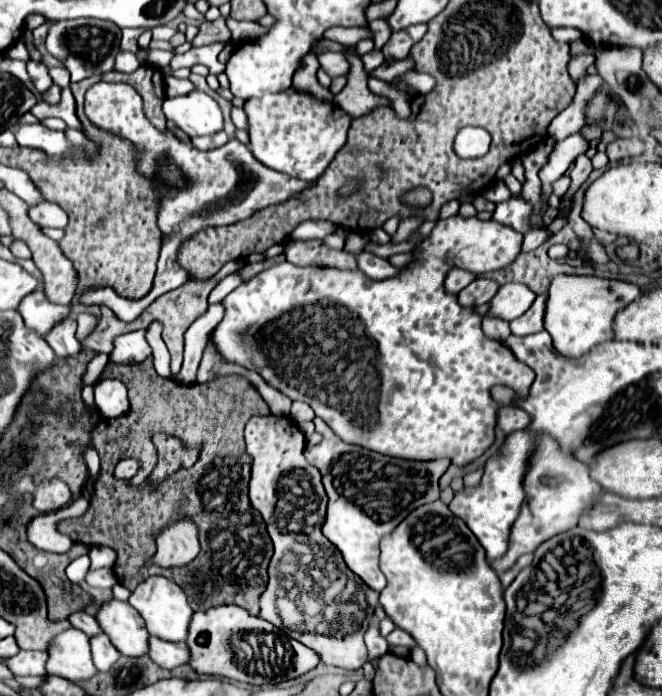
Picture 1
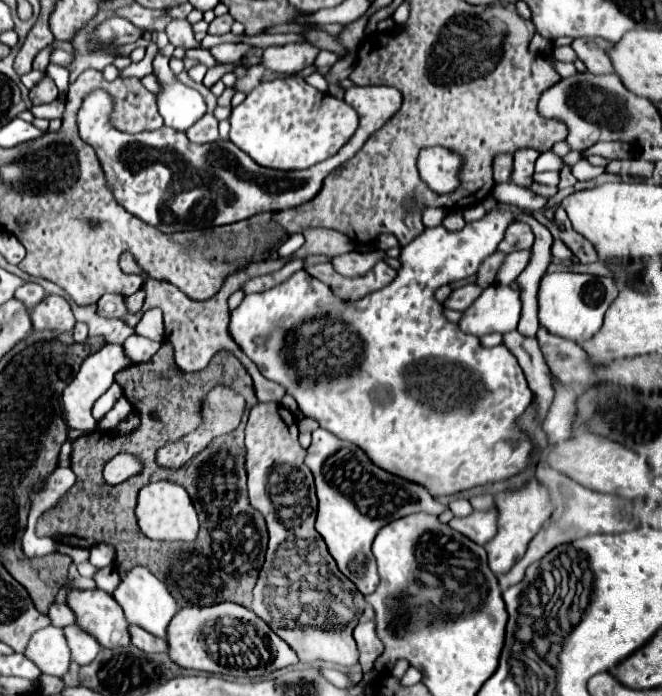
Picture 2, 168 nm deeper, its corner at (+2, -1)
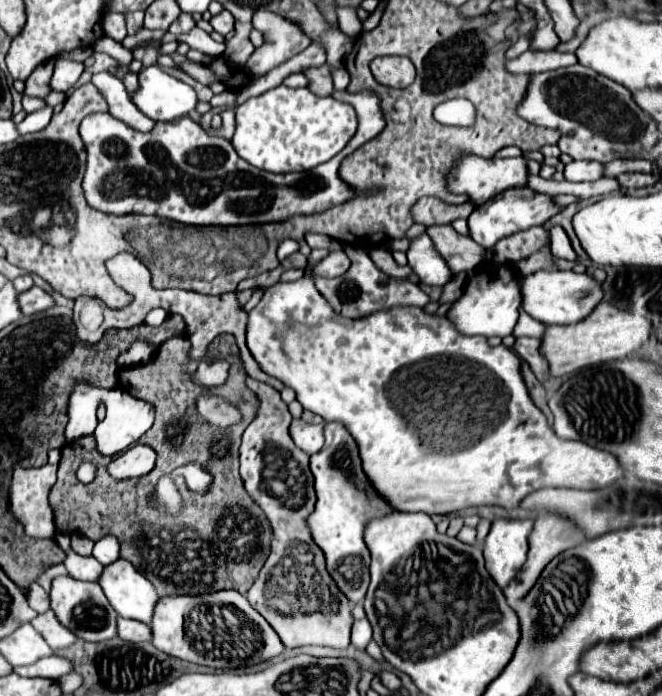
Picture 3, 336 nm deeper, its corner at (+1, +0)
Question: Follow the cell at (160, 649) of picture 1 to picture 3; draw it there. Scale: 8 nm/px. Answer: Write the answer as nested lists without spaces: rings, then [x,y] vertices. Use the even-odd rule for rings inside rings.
[[[118,618],[118,636],[126,642],[150,642],[152,640],[150,626],[136,622],[136,620],[126,620],[126,618]]]

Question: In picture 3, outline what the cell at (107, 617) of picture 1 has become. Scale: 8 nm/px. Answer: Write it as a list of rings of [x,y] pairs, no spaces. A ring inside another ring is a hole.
[[[60,576],[52,582],[50,604],[52,604],[52,610],[56,612],[58,620],[82,640],[102,642],[102,640],[110,640],[110,638],[118,636],[118,628],[116,628],[118,614],[110,606],[100,584],[96,584],[96,582],[82,582],[82,580],[74,580],[72,576]]]

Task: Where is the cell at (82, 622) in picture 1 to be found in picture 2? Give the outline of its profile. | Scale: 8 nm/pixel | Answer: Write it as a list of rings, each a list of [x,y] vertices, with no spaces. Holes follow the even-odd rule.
[[[59,591],[55,595],[55,601],[51,603],[47,615],[51,619],[51,625],[55,627],[65,627],[65,623],[75,623],[73,613],[69,613],[69,607],[65,605],[65,591]]]

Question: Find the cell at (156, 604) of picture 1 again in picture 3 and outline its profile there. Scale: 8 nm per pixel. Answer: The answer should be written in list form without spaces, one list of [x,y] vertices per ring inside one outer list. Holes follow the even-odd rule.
[[[116,560],[104,568],[98,584],[106,598],[122,618],[138,622],[152,622],[154,606],[158,604],[158,592],[146,576],[142,576],[130,562]]]

